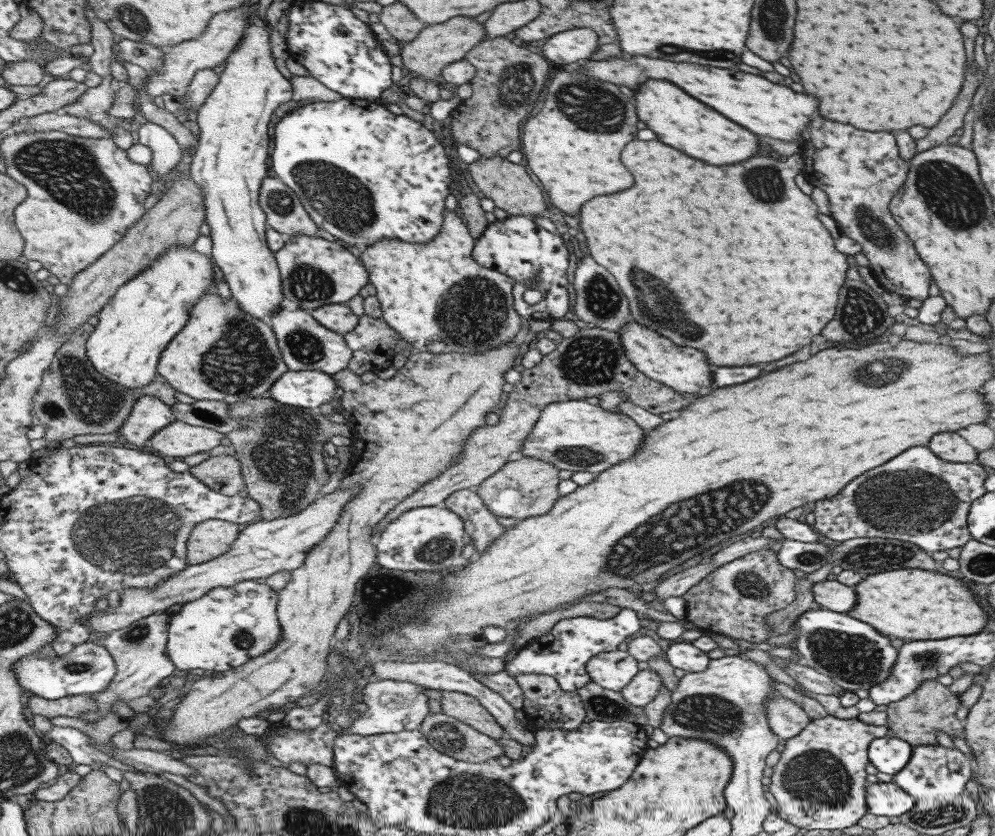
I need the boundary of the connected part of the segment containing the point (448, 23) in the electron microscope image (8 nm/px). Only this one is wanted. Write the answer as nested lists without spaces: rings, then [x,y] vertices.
[[[451,17],[439,24],[426,25],[413,40],[400,44],[401,64],[416,77],[431,81],[440,74],[443,67],[464,59],[465,53],[479,44],[484,36],[484,26],[473,17]]]

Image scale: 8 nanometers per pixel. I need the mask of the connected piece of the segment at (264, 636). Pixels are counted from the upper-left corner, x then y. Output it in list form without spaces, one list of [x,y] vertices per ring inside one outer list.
[[[245,580],[233,586],[216,586],[197,600],[182,605],[177,613],[170,616],[169,636],[166,654],[175,663],[177,670],[195,670],[201,668],[206,674],[224,673],[226,670],[245,664],[260,654],[274,648],[280,641],[281,631],[276,617],[278,593],[266,584]]]

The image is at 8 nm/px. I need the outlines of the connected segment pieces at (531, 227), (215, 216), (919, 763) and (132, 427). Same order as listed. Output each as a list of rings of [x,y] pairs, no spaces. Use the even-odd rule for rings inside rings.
[[[508,215],[503,220],[487,224],[474,242],[471,258],[479,267],[499,272],[512,281],[513,310],[526,319],[553,321],[569,310],[567,278],[569,252],[559,234],[548,232],[535,225],[531,216]],[[534,278],[537,282],[533,282]],[[530,280],[529,283],[526,281]],[[527,289],[539,290],[542,298],[537,304],[526,304],[522,295]]]
[[[252,12],[250,24],[244,30],[242,40],[229,53],[223,63],[223,69],[218,76],[217,84],[213,87],[203,104],[196,110],[195,122],[198,128],[196,149],[189,162],[189,177],[197,183],[202,191],[202,202],[205,204],[206,221],[209,226],[209,238],[212,240],[212,260],[219,268],[223,281],[227,283],[233,302],[237,308],[263,322],[277,310],[281,310],[280,303],[285,297],[281,293],[281,280],[277,264],[266,243],[266,216],[258,203],[258,190],[261,181],[270,175],[267,163],[267,124],[273,110],[292,99],[292,86],[273,64],[269,51],[269,35],[263,21],[256,12]]]
[[[935,743],[935,746],[912,746],[909,762],[891,776],[891,783],[901,788],[909,796],[914,798],[929,798],[929,796],[955,796],[964,789],[965,783],[971,778],[971,764],[969,758],[965,758],[955,748],[943,748]]]
[[[155,395],[142,396],[135,404],[131,417],[120,430],[120,435],[124,438],[120,442],[141,448],[159,429],[173,421],[174,416],[169,406],[155,398]]]

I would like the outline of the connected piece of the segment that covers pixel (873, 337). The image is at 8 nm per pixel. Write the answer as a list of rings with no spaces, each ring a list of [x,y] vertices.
[[[845,278],[843,286],[839,290],[839,296],[837,296],[835,316],[823,326],[821,336],[831,342],[851,344],[853,349],[869,346],[869,344],[880,340],[880,336],[893,324],[893,317],[886,315],[887,308],[887,304],[881,297],[866,286],[863,281]]]

